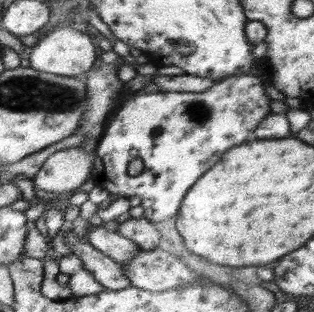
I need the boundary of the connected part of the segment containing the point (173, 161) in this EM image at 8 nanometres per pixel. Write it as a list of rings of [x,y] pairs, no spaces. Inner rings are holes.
[[[254,74],[232,75],[215,80],[215,85],[206,91],[196,92],[164,92],[139,94],[124,89],[119,95],[113,113],[104,124],[104,133],[95,150],[96,161],[93,163],[91,177],[96,186],[106,189],[110,194],[141,197],[144,218],[150,222],[160,223],[172,215],[177,215],[183,197],[196,179],[200,179],[214,163],[220,161],[222,153],[230,147],[248,141],[250,131],[254,131],[268,114],[270,100],[265,92],[260,76]],[[141,159],[144,164],[140,175],[130,176],[128,163]]]

